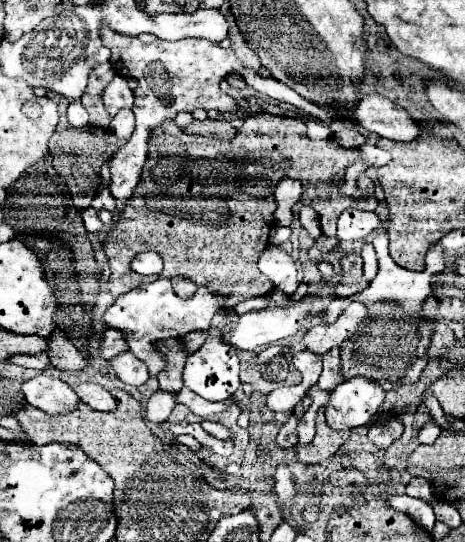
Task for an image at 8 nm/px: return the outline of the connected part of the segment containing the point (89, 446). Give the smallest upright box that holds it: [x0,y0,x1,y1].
[16,389,154,461]

